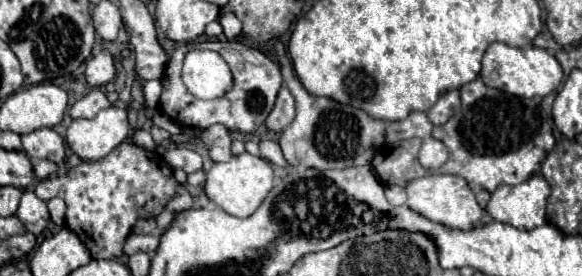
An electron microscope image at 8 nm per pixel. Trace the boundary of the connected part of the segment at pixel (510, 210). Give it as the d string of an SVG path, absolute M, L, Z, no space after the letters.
M533 175L521 185L499 185L489 203L487 213L517 229L535 229L545 223L545 205L551 189L541 175Z

